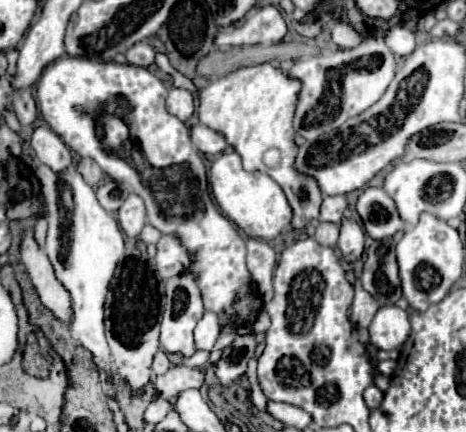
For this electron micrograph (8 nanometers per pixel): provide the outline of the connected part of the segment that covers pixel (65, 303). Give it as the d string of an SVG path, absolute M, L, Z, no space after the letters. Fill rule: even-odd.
M27 233L23 237L21 263L27 267L27 273L31 277L31 283L37 289L41 303L57 319L61 319L63 323L71 323L73 321L73 303L71 303L69 291L61 285L61 281L57 281L47 253L35 243L31 233Z

